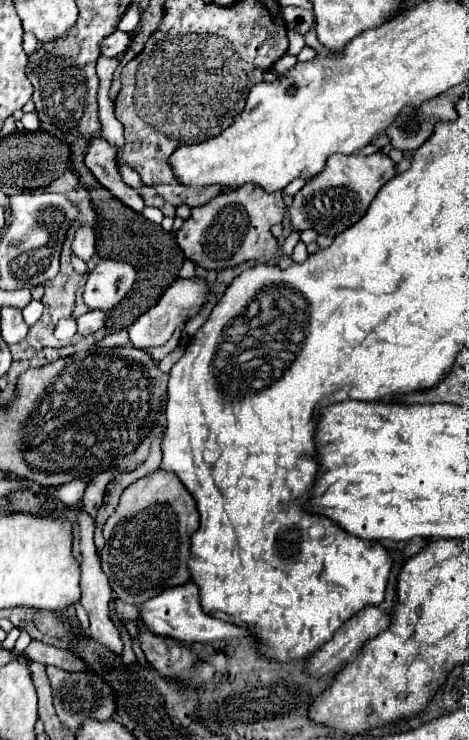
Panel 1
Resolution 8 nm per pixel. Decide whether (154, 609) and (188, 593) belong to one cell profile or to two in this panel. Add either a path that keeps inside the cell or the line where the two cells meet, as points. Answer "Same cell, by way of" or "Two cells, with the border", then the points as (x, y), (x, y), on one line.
Same cell, by way of (178, 593)

